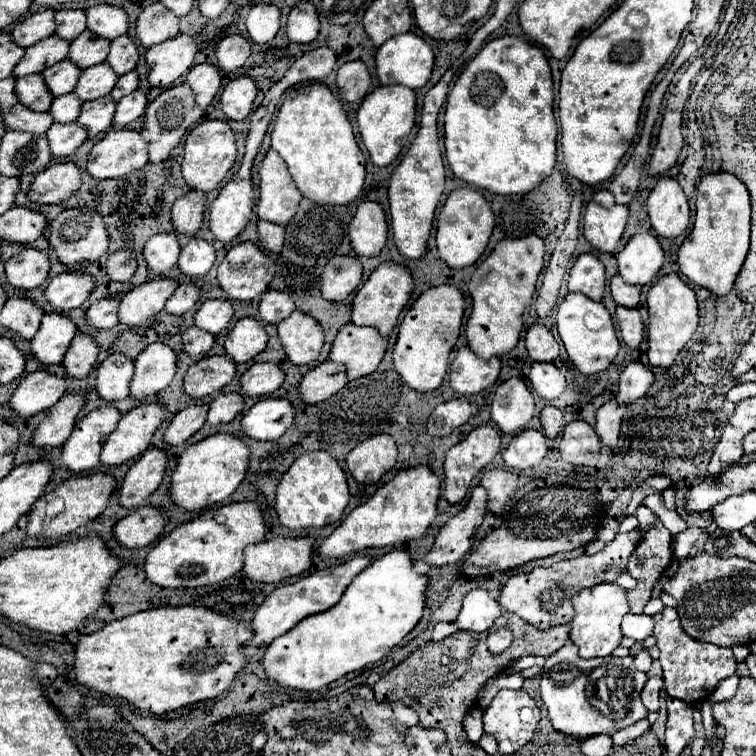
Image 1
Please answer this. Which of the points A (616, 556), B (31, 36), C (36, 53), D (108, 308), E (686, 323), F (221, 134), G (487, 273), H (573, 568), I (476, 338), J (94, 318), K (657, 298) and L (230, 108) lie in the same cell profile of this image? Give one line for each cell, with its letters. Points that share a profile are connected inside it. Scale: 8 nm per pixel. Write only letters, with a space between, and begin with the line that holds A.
A H
B
C
D J
E K
F
G I
L

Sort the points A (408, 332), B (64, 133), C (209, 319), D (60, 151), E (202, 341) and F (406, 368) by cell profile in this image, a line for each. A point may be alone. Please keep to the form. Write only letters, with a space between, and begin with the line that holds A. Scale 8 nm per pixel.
A F
B D
C
E

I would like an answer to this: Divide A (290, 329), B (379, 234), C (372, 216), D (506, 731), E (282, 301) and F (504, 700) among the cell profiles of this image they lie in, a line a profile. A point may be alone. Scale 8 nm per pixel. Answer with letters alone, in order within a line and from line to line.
A
B C
D F
E

